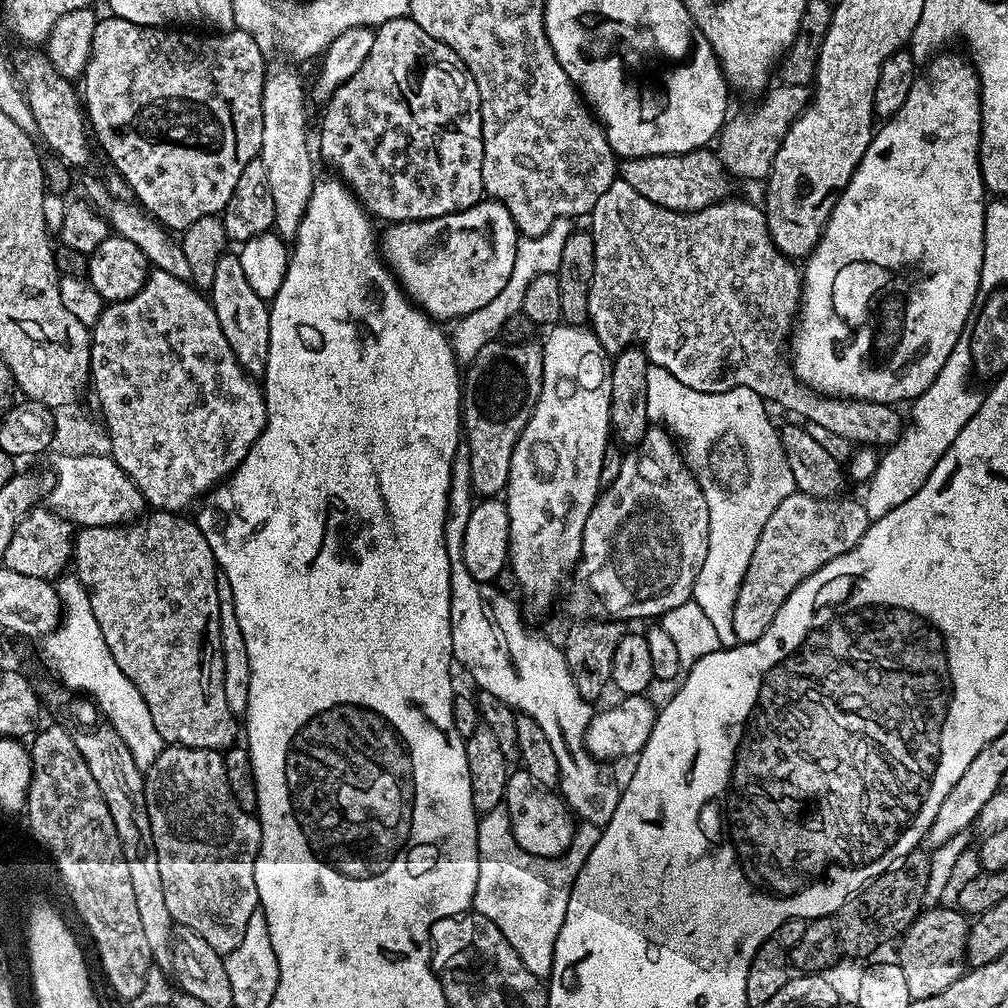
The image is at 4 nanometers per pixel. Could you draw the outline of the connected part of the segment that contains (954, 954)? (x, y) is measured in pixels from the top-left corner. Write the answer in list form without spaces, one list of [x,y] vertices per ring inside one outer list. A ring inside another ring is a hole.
[[[955,907],[932,908],[921,911],[920,915],[904,933],[900,944],[898,963],[912,1001],[942,994],[950,982],[954,982],[966,971],[966,942],[968,941],[969,917]]]

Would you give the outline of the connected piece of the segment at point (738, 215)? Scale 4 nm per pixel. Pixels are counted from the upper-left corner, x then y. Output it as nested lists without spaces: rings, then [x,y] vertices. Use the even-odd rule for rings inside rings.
[[[617,178],[610,186],[610,190],[606,190],[602,198],[598,198],[590,214],[591,220],[590,231],[594,238],[594,278],[590,282],[590,294],[588,295],[588,319],[593,334],[598,338],[598,342],[602,342],[602,346],[609,354],[622,352],[625,348],[633,346],[642,346],[651,367],[661,368],[674,374],[674,378],[678,378],[682,386],[690,386],[690,390],[725,392],[731,388],[749,388],[765,402],[772,403],[773,400],[780,408],[792,407],[794,411],[799,412],[801,421],[823,425],[824,429],[838,434],[853,446],[879,446],[878,444],[891,446],[900,439],[902,416],[896,413],[897,409],[893,405],[879,404],[869,400],[849,400],[842,396],[824,396],[821,392],[815,392],[814,389],[808,388],[796,379],[789,357],[786,355],[786,345],[789,343],[790,333],[800,307],[802,272],[797,265],[796,268],[792,265],[795,263],[789,257],[780,253],[778,246],[774,246],[774,238],[770,234],[764,217],[764,209],[759,203],[747,204],[744,200],[729,198],[719,200],[718,203],[706,206],[697,212],[675,212],[642,198],[642,194],[634,190],[634,186],[626,186],[624,180]]]

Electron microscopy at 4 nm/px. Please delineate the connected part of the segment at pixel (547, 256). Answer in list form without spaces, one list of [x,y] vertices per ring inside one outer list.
[[[558,218],[541,236],[525,236],[517,239],[516,253],[514,254],[514,270],[510,270],[510,279],[506,286],[491,302],[486,302],[482,310],[474,310],[474,314],[466,314],[455,321],[451,329],[450,339],[452,349],[457,361],[461,365],[467,366],[472,363],[472,359],[482,350],[482,346],[493,343],[499,337],[502,326],[506,318],[521,312],[522,298],[526,298],[526,286],[530,286],[530,281],[540,272],[556,273],[558,266],[562,262],[562,246],[566,246],[566,240],[574,230],[573,221],[569,218]]]

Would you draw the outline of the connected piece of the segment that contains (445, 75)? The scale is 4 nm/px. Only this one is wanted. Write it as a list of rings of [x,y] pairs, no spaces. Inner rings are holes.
[[[408,16],[394,18],[390,22],[379,25],[375,29],[375,33],[374,46],[370,46],[370,58],[366,58],[366,62],[362,62],[362,66],[354,73],[354,76],[346,82],[342,82],[342,86],[338,86],[338,90],[334,90],[332,97],[323,105],[324,121],[320,124],[319,159],[321,156],[336,171],[333,173],[351,188],[357,200],[364,205],[364,209],[377,221],[433,220],[439,216],[461,212],[470,206],[479,204],[485,195],[482,182],[484,143],[482,142],[480,95],[474,78],[460,61],[458,54],[454,54],[454,50],[450,50],[450,46],[438,42],[438,38],[430,38],[430,34],[426,34],[426,30],[422,30],[422,26],[418,26],[418,22],[414,22]]]

